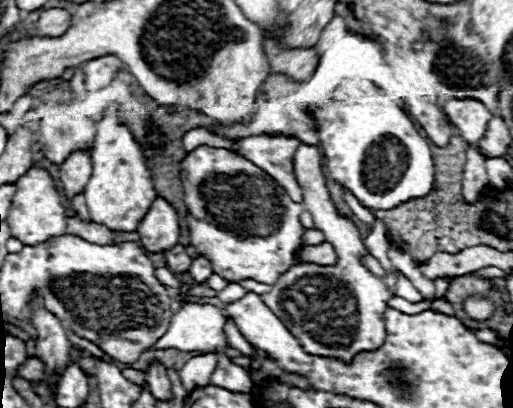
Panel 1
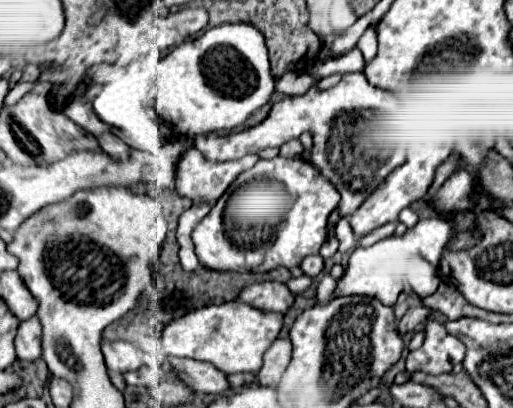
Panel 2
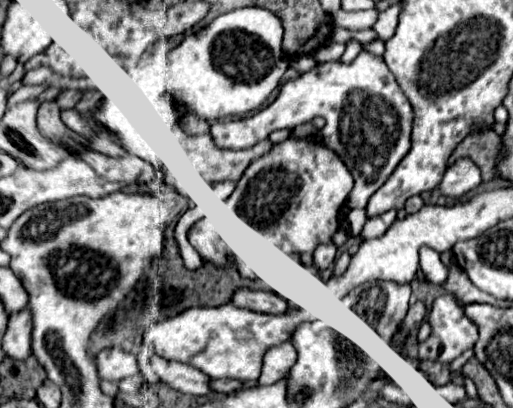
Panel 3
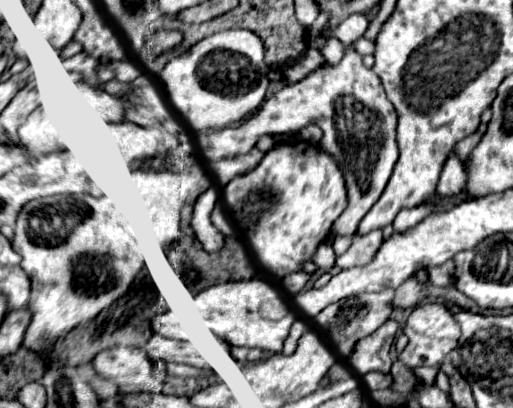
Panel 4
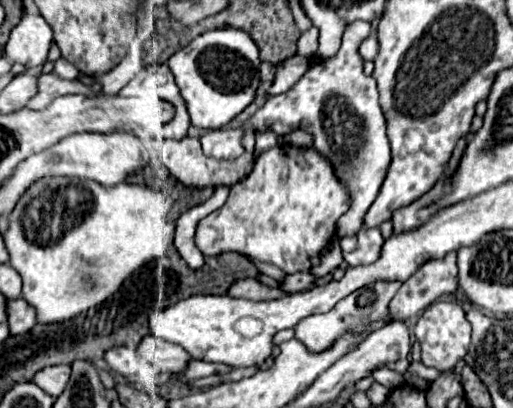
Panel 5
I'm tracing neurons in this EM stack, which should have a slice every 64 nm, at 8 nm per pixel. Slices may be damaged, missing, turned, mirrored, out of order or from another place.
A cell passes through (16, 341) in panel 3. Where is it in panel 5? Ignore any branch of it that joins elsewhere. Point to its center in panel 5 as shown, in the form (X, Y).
(22, 315)

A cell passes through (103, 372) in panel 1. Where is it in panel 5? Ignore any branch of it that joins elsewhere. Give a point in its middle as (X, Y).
(444, 334)

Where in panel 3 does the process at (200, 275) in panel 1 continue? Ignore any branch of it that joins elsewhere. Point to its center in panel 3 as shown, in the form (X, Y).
(325, 255)

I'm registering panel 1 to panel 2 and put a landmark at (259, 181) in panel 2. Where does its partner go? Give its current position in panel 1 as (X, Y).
(280, 205)

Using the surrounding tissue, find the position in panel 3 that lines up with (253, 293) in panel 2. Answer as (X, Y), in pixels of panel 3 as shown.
(251, 302)

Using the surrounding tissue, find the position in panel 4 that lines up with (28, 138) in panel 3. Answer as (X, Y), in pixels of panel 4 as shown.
(15, 138)

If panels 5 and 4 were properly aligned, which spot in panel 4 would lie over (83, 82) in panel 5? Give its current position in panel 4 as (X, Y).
(103, 70)

